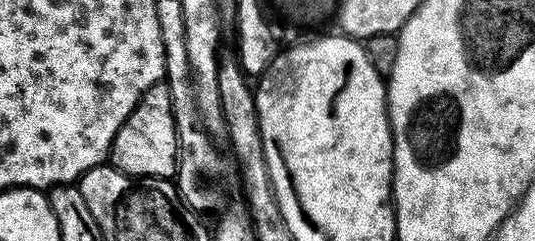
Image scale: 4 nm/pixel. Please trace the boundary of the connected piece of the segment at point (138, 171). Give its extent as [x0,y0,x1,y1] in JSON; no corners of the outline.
[112,82,177,179]

